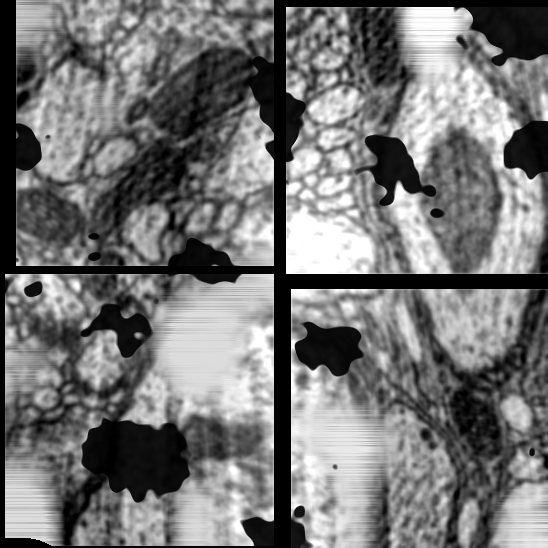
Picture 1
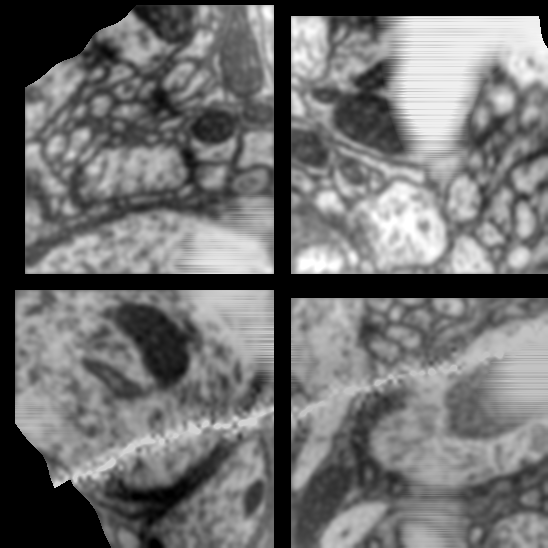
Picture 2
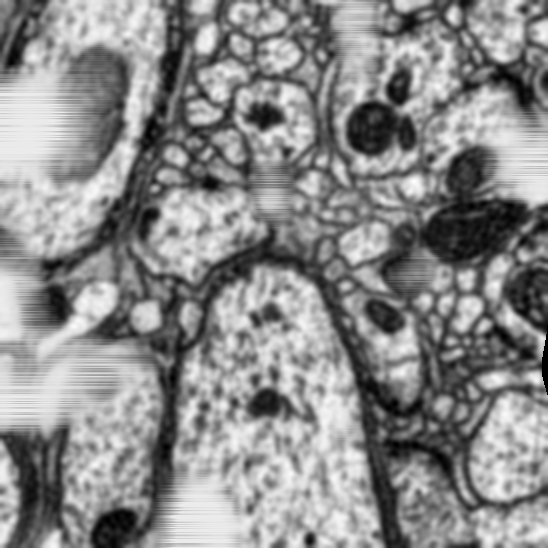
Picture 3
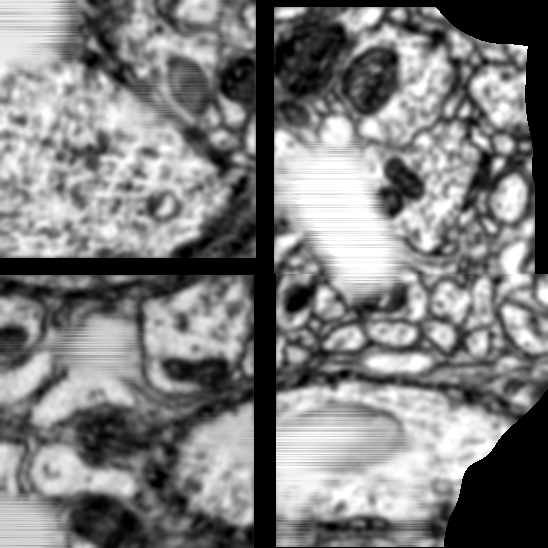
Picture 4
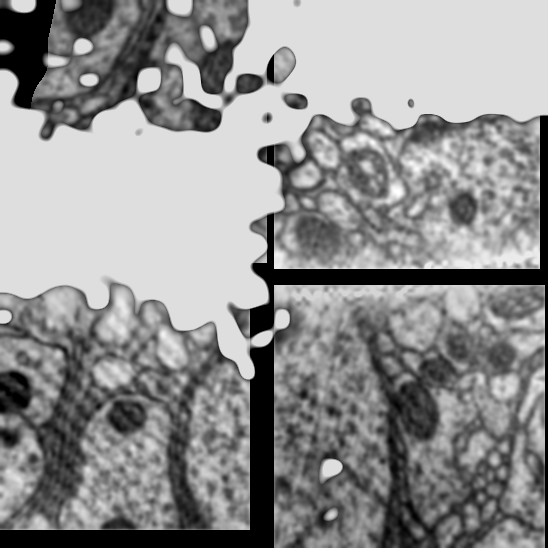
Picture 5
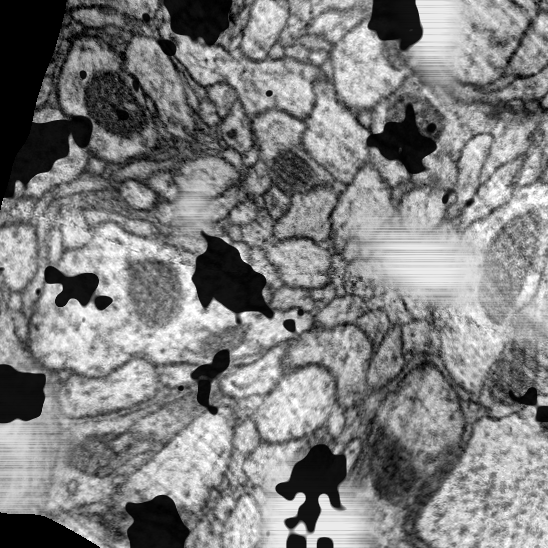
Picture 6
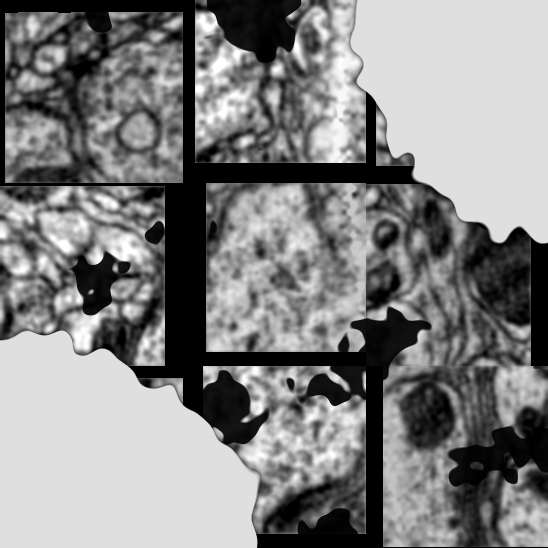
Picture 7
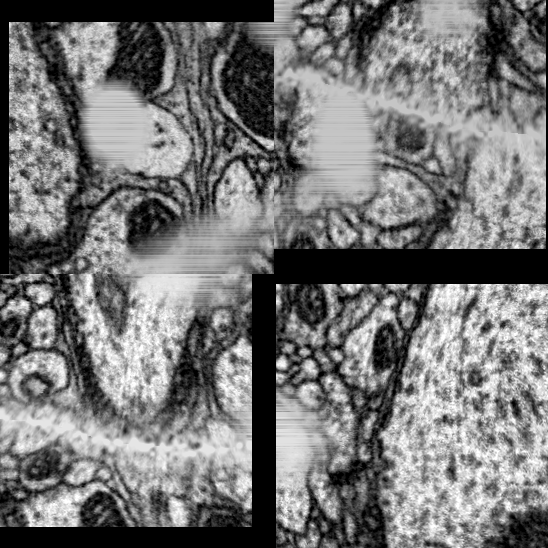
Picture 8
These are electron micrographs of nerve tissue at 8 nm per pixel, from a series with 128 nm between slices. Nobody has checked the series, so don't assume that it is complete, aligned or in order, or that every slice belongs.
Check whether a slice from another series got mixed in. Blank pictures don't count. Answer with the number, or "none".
6

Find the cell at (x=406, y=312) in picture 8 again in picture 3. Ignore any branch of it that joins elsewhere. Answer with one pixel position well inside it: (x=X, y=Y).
(x=336, y=268)

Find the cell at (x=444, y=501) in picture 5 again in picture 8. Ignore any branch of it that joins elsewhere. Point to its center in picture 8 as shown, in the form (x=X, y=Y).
(x=372, y=353)

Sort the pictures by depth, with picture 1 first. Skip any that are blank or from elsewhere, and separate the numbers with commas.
1, 2, 3, 4, 5, 7, 8

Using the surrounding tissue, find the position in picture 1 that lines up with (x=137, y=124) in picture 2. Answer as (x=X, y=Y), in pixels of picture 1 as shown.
(x=70, y=336)

